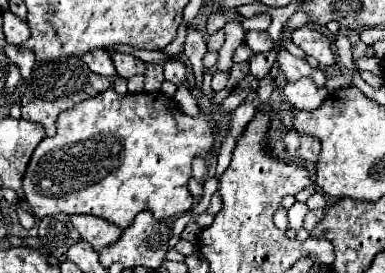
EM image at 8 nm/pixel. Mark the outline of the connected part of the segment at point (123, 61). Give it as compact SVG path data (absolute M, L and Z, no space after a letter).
M110 51L110 57L112 57L112 63L116 67L116 73L124 79L130 79L132 75L138 75L138 73L144 73L146 71L146 65L144 61L132 57L132 55L124 55L124 53L118 53L118 51Z

